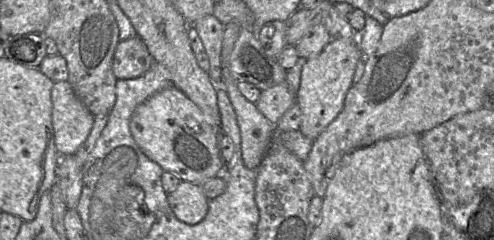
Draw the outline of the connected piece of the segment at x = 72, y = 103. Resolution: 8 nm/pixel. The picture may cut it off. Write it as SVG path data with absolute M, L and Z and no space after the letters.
M68 80L54 82L51 99L56 150L60 157L76 156L91 132L95 117L77 97Z

